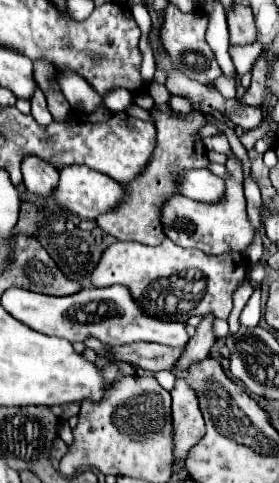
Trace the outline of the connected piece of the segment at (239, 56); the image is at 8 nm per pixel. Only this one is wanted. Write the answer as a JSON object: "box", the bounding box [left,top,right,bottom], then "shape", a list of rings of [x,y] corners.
{"box":[230,43,262,75],"shape":[[[252,43],[252,45],[246,45],[246,47],[236,47],[236,45],[230,45],[230,57],[234,61],[234,67],[238,71],[238,75],[244,75],[246,71],[252,69],[252,63],[256,59],[256,55],[262,53],[262,43]]]}

